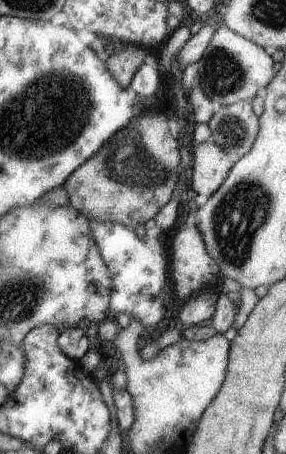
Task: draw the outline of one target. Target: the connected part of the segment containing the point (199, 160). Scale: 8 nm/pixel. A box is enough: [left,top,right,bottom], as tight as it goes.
[191,140,234,197]

